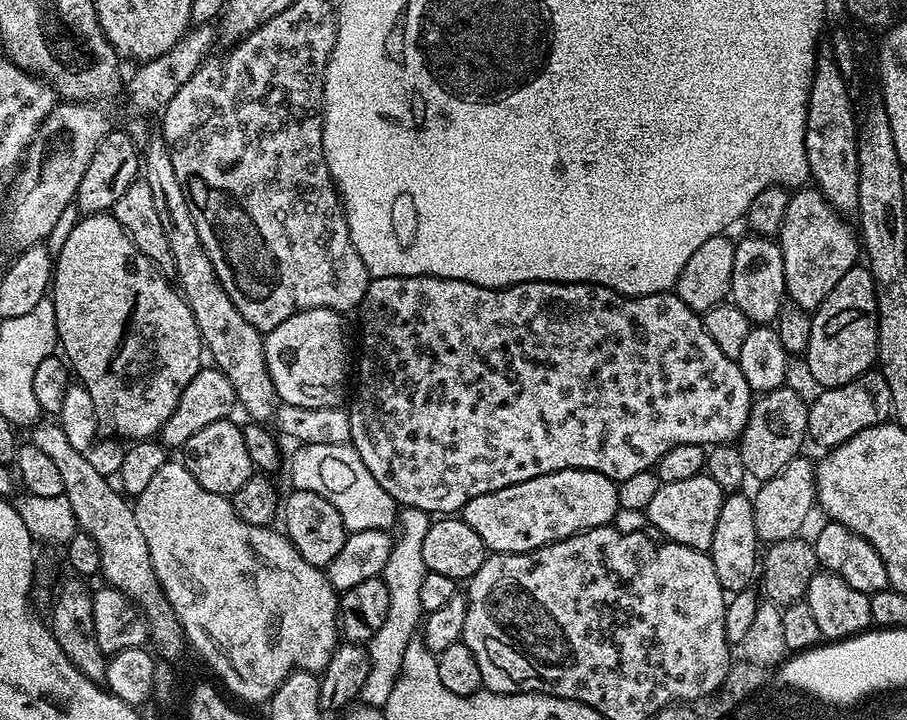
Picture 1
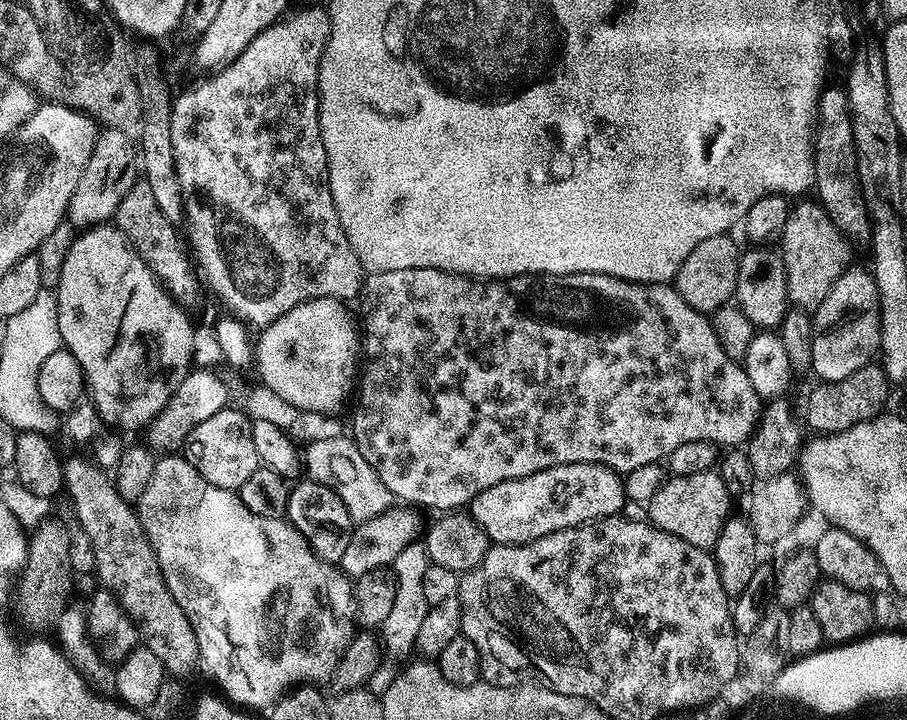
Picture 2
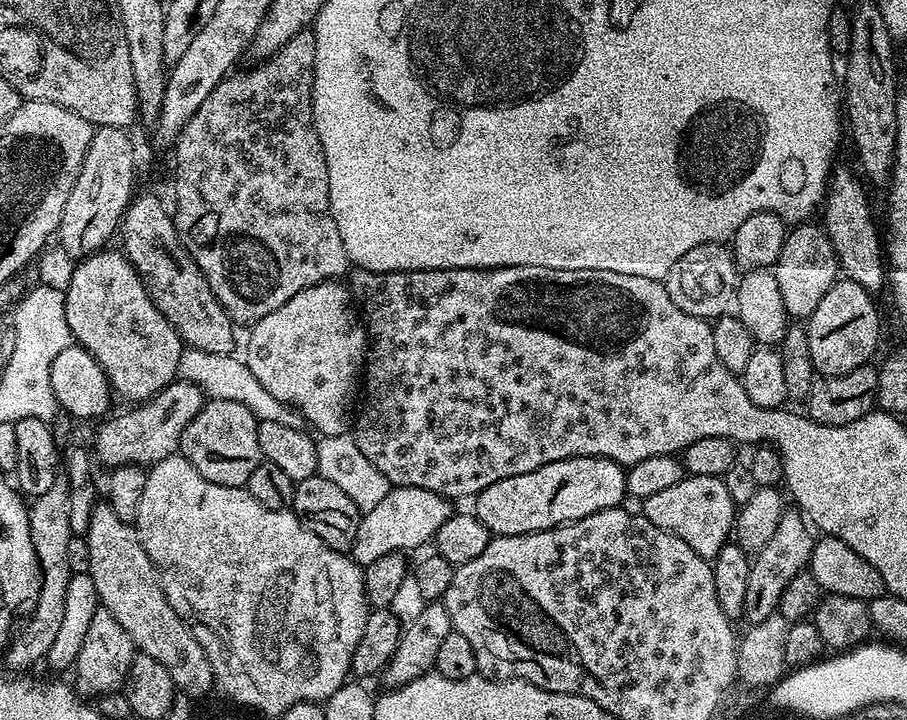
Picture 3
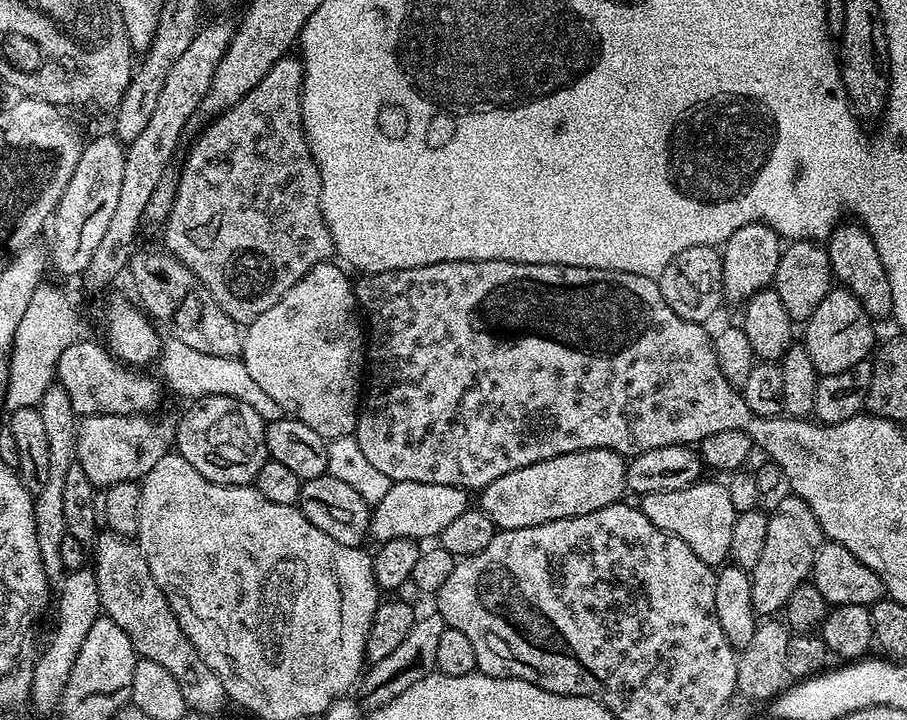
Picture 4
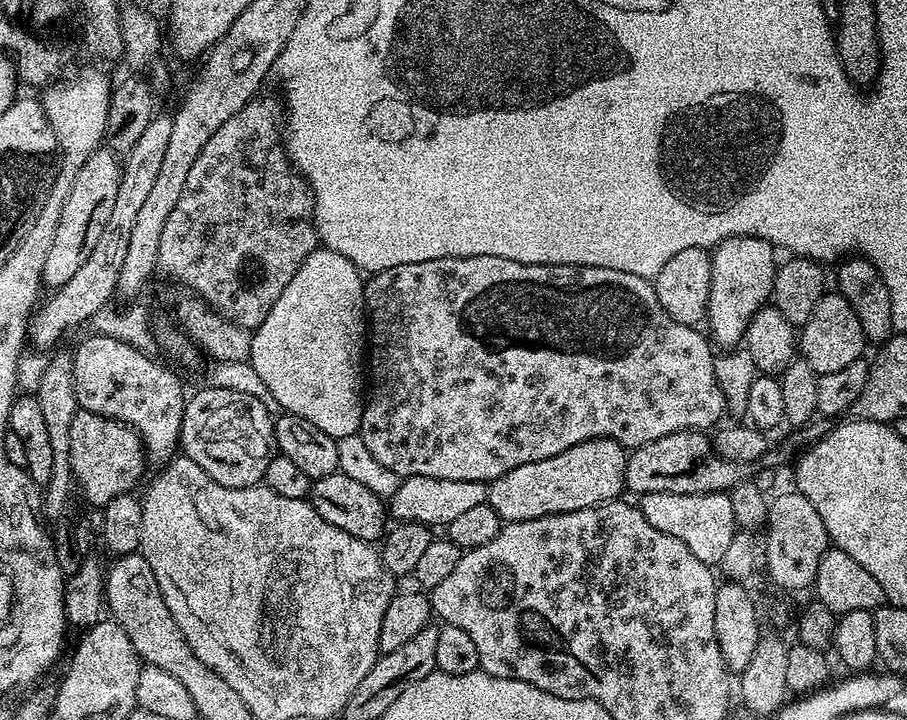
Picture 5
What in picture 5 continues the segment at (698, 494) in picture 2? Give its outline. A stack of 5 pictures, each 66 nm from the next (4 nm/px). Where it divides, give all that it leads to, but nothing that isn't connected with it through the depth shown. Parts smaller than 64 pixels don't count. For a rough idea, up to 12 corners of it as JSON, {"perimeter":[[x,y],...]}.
{"perimeter":[[646,492],[646,522],[719,566],[738,530],[728,492]]}

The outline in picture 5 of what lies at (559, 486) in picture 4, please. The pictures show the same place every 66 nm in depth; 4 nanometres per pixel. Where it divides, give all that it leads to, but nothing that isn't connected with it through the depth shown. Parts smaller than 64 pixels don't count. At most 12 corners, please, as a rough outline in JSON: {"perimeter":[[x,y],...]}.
{"perimeter":[[610,438],[506,470],[487,504],[522,522],[608,504],[628,458]]}

